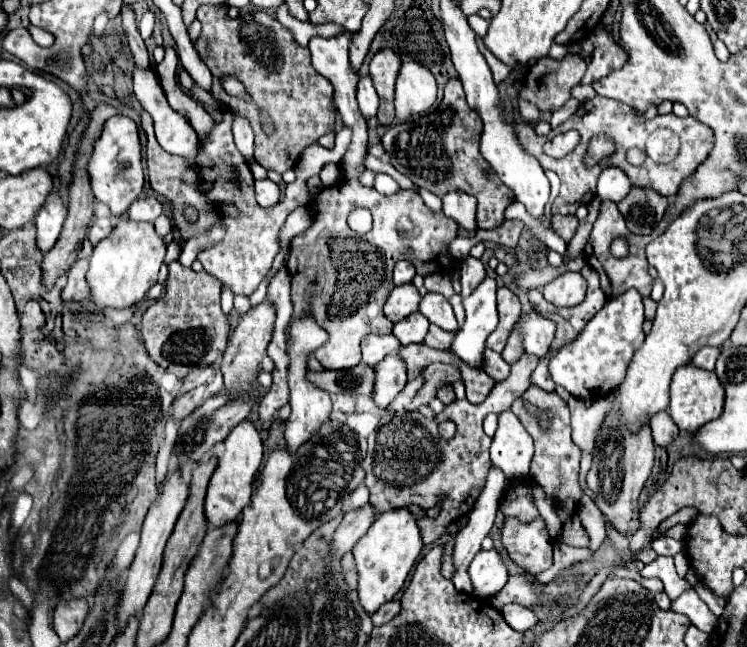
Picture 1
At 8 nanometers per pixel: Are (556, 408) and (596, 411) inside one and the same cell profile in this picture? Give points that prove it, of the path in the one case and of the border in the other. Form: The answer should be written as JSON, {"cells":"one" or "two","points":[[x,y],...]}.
{"cells":"two","points":[[567,403],[570,410],[572,439],[582,452],[580,474],[578,475],[578,481],[582,489]]}

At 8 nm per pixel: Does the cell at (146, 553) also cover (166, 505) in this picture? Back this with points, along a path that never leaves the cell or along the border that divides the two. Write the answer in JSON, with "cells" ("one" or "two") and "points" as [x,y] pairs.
{"cells":"one","points":[[159,529]]}

